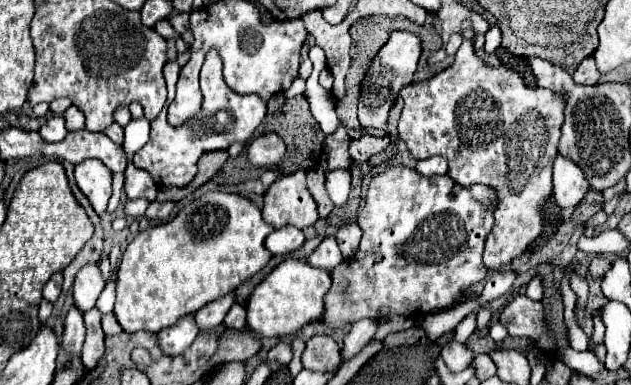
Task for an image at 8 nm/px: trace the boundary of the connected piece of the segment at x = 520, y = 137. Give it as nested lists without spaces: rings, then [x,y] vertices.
[[[464,30],[462,32],[462,46],[458,48],[456,52],[456,60],[452,66],[448,66],[444,72],[428,78],[428,80],[422,80],[422,82],[416,82],[416,84],[408,84],[400,96],[404,98],[404,110],[402,110],[402,116],[400,116],[400,122],[398,122],[398,134],[400,138],[406,142],[410,154],[416,158],[416,160],[426,160],[426,158],[432,158],[436,154],[444,156],[448,160],[448,176],[460,184],[460,186],[470,186],[470,184],[486,184],[486,186],[492,186],[498,190],[498,208],[496,208],[496,214],[494,214],[494,228],[492,228],[492,234],[488,234],[488,240],[486,240],[486,248],[484,248],[484,264],[486,268],[490,270],[498,270],[502,266],[508,266],[514,258],[522,256],[530,246],[532,242],[542,234],[542,226],[544,226],[544,220],[542,220],[542,206],[548,202],[548,198],[552,196],[552,164],[554,164],[554,158],[558,154],[558,138],[560,138],[560,126],[562,126],[562,118],[564,118],[564,102],[562,98],[558,98],[554,92],[546,90],[546,88],[530,88],[526,82],[524,82],[524,76],[518,72],[518,70],[512,70],[508,66],[490,66],[486,64],[484,60],[480,60],[476,56],[476,50],[474,50],[474,32],[472,30]]]

